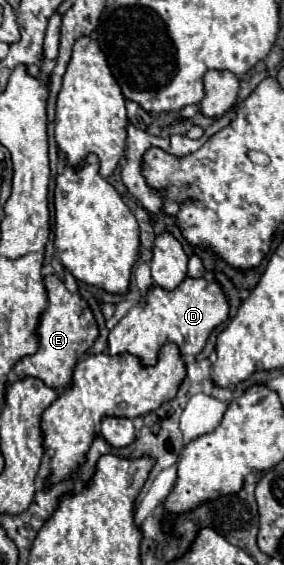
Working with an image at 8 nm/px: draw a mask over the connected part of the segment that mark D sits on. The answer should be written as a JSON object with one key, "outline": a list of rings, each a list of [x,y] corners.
{"outline":[[[186,277],[174,291],[166,291],[162,287],[152,287],[142,303],[134,305],[128,315],[110,331],[108,335],[108,353],[122,355],[130,353],[140,359],[142,365],[154,365],[158,361],[158,353],[166,343],[174,343],[180,349],[180,355],[198,355],[210,333],[228,319],[228,301],[222,293],[222,287],[206,279],[190,279]]]}

